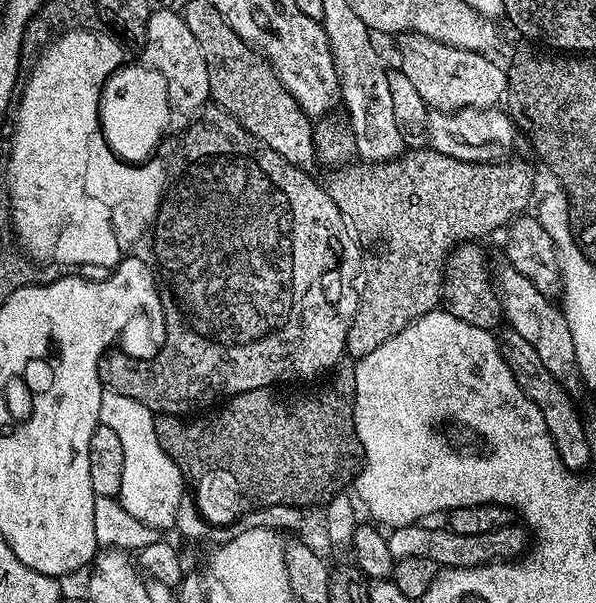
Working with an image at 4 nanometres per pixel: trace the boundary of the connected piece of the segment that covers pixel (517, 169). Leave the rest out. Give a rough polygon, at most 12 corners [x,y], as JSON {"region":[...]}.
{"region":[[527,162],[336,169],[358,360],[440,305],[447,255],[520,217]]}

